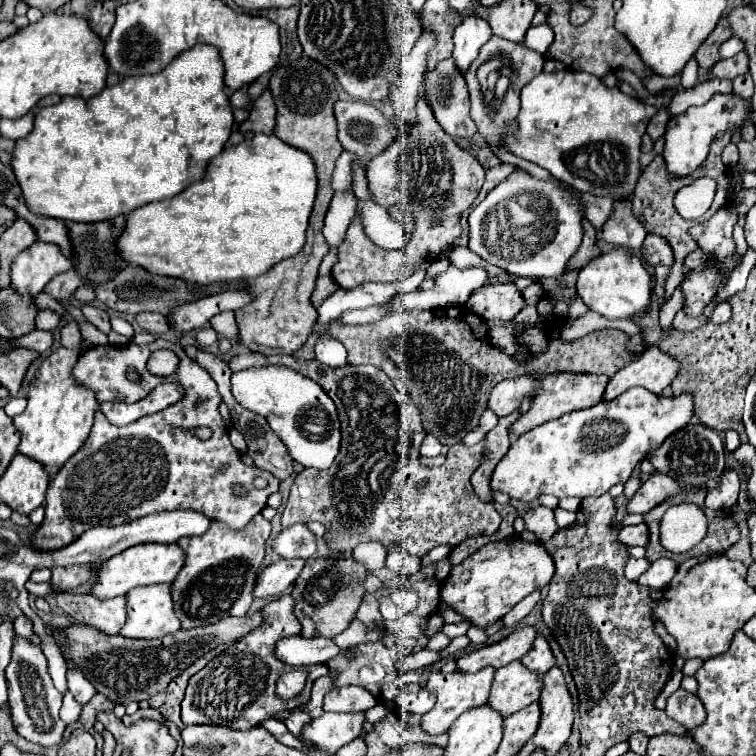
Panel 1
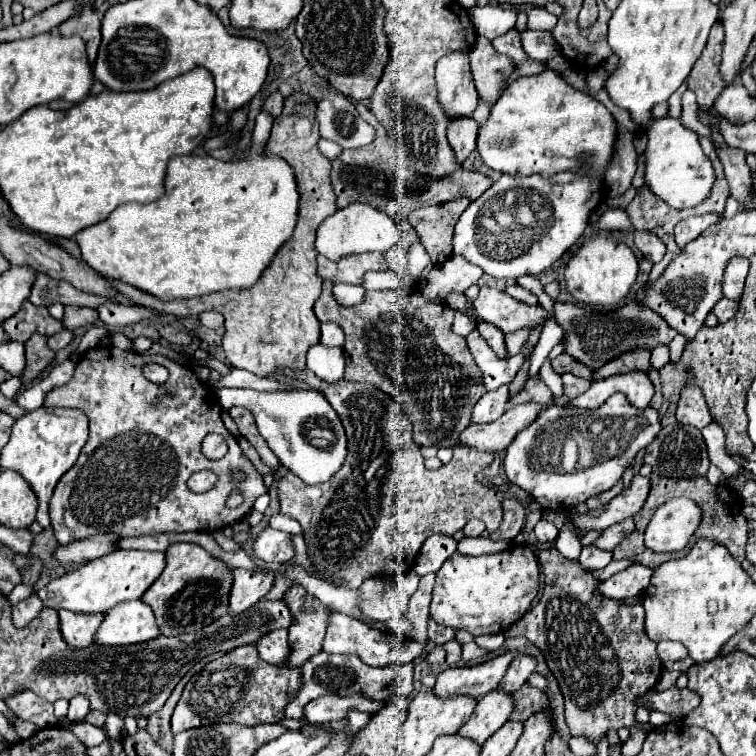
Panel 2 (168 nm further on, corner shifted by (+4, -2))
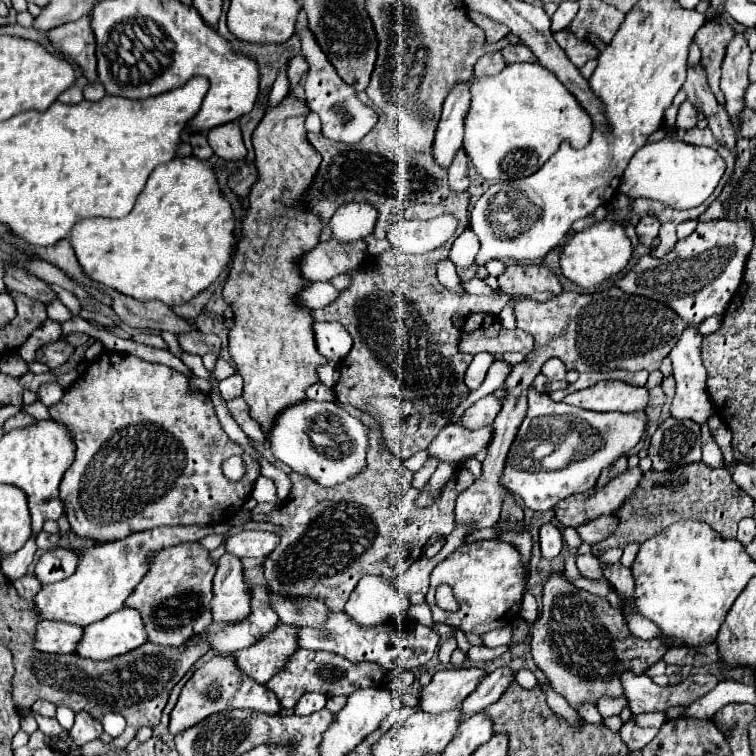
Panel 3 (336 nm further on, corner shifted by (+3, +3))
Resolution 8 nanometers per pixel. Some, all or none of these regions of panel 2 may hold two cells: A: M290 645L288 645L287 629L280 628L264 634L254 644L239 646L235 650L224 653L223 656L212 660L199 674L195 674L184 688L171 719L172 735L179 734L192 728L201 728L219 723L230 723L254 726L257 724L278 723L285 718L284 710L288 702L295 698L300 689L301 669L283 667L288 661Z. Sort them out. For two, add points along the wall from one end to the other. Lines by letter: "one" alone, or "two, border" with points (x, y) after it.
A: two, border (254, 643), (257, 653), (264, 661), (273, 666), (282, 666)

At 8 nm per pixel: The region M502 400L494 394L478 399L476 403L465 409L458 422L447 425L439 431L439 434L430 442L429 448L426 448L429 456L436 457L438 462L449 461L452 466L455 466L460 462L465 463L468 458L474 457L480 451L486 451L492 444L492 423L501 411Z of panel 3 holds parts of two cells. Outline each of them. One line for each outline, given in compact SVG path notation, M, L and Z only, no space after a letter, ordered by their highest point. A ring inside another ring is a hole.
M494 394L486 395L465 409L459 421L467 429L482 429L482 427L492 425L501 411L502 400Z
M460 421L447 425L433 441L430 442L429 448L426 448L429 456L436 457L438 462L449 461L452 466L460 462L465 463L468 458L474 457L480 451L486 451L493 439L493 427L487 425L482 429L467 429Z

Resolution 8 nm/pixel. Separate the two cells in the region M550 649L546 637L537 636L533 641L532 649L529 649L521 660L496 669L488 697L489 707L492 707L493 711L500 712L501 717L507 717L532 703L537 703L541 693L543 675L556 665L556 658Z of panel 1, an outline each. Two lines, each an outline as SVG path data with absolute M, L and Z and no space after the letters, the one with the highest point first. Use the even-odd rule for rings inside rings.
M537 636L533 641L532 649L529 649L528 653L521 658L523 667L529 668L529 671L538 672L540 675L546 674L556 665L556 658L550 649L546 637Z
M521 660L514 661L496 669L489 707L498 711L501 717L511 716L524 707L539 700L543 675L523 667Z

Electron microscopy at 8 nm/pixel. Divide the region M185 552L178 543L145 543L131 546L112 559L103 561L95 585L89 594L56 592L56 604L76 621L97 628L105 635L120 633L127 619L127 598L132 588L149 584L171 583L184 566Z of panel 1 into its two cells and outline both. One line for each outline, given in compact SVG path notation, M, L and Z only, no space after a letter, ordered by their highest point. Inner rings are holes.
M145 543L131 546L112 559L103 561L101 570L91 594L97 599L113 599L128 595L132 588L144 587L149 584L171 583L184 566L185 552L178 543Z
M59 591L55 595L56 604L76 621L97 628L105 635L120 633L127 619L128 595L113 599L97 599L93 594L73 594Z

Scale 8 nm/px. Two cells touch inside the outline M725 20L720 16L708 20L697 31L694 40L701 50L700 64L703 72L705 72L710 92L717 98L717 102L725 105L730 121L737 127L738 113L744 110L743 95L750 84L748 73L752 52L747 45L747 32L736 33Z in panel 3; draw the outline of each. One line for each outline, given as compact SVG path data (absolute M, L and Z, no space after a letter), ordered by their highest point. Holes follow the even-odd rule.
M720 16L708 20L694 37L701 50L700 64L705 72L710 92L720 104L724 104L724 93L720 89L721 65L729 40L736 33L725 20Z
M747 32L733 34L721 65L720 89L724 93L727 114L736 127L738 113L744 110L743 95L750 84L748 73L752 52L747 44Z

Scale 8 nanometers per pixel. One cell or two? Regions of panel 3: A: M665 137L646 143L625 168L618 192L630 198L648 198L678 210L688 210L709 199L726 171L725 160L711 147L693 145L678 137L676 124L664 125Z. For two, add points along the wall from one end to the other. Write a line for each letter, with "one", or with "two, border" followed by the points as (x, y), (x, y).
A: one

